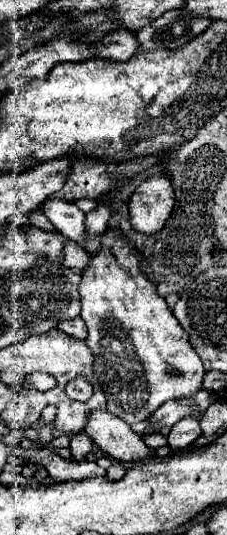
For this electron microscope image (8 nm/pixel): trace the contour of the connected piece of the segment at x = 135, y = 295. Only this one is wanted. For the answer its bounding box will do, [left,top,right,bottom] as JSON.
[79,229,205,425]

